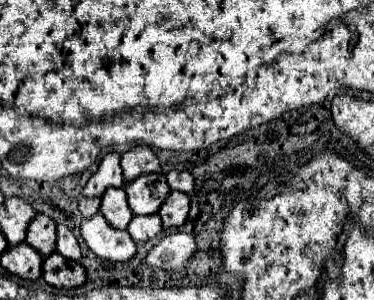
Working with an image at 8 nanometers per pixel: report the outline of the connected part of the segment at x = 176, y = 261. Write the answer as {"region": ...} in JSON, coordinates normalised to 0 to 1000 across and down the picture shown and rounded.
{"region":[[[457,773],[447,780],[404,840],[393,847],[398,887],[425,887],[436,900],[484,900],[521,853],[527,813],[521,793],[500,773]]]}

